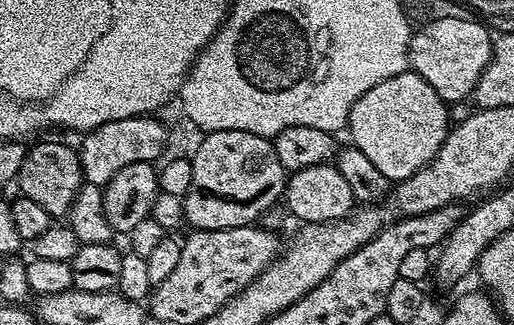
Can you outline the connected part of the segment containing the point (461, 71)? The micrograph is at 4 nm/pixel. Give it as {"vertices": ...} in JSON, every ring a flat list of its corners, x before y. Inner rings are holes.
{"vertices":[[446,17,442,21,423,24,408,42,408,61,411,70,417,71,438,93,438,97,442,97,449,105,455,105,459,99,467,100,473,94,479,78,492,60,493,36,488,36,487,29,482,24,475,23,474,19]]}

